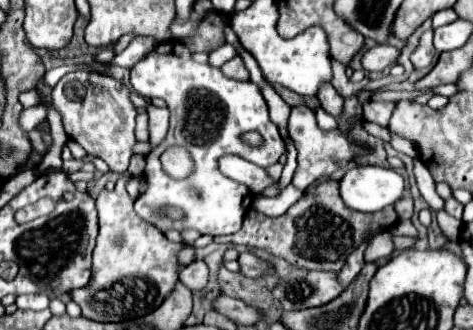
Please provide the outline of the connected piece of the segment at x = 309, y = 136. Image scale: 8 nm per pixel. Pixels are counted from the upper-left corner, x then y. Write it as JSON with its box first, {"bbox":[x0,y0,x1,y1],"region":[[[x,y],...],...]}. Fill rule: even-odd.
{"bbox":[289,105,371,191],"region":[[[297,105],[297,107],[291,109],[291,117],[289,117],[289,133],[291,133],[291,139],[295,141],[297,151],[299,151],[299,157],[297,157],[299,167],[297,167],[295,177],[293,177],[295,187],[299,187],[301,191],[305,191],[305,189],[307,189],[311,183],[315,183],[317,179],[331,177],[335,171],[343,169],[349,161],[355,161],[357,157],[363,157],[363,155],[371,153],[369,147],[359,145],[359,143],[355,143],[355,141],[349,139],[347,131],[349,131],[353,125],[355,125],[355,121],[349,123],[347,129],[335,127],[335,129],[325,131],[325,129],[321,129],[321,127],[317,125],[317,121],[315,121],[315,113],[313,113],[309,107],[305,107],[305,105]]]}

